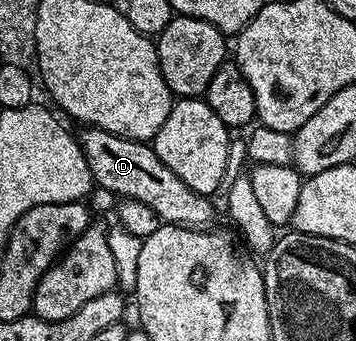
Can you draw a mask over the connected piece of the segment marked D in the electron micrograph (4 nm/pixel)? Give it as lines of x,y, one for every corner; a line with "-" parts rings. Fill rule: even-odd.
104,127
82,128
77,138
79,148
89,161
91,178
96,188
104,187
107,191
116,191
124,200
143,202
151,207
162,219
163,223
174,223
180,227
206,228
215,219
215,207
208,196
197,193
157,157
154,146
150,142
137,139
126,139
120,135
109,133

